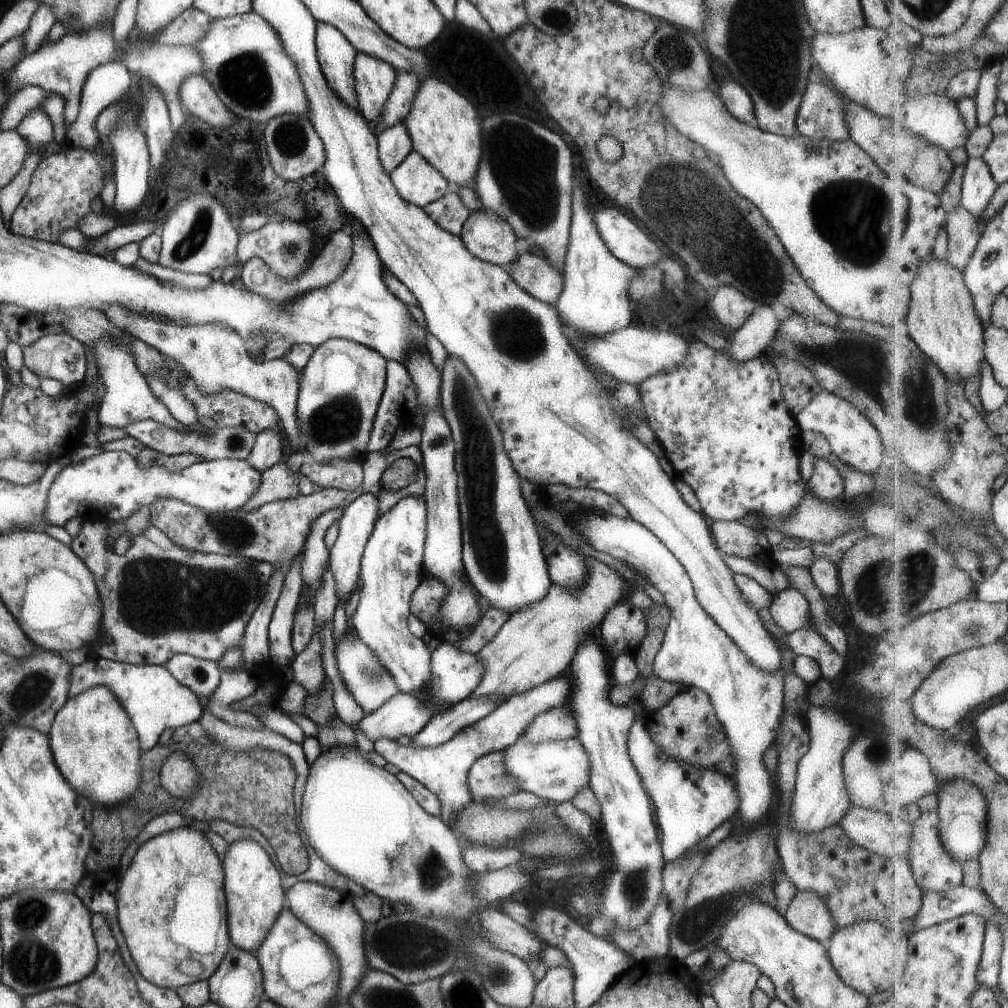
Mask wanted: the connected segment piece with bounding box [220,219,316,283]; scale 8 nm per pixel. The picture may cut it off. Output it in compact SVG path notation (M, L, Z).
M290 219L269 221L257 230L238 236L234 263L223 268L220 279L223 283L231 281L240 272L242 264L251 257L259 257L267 264L271 272L283 280L296 277L296 274L303 270L313 258L311 250L315 242L316 232L313 232L303 220L299 222Z

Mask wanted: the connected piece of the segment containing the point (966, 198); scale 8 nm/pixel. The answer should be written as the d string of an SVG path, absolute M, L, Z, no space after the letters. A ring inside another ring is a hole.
M969 158L962 178L961 206L978 217L989 206L997 185L998 182L982 158Z

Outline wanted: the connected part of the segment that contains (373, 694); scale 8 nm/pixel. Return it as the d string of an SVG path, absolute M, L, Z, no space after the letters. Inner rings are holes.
M345 631L341 638L334 642L334 657L336 660L337 674L365 715L376 711L379 706L387 702L392 696L401 692L388 670L379 662L376 654L359 638Z

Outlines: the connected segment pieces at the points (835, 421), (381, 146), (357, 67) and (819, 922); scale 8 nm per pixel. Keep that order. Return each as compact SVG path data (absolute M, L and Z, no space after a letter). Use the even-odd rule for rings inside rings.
M821 390L793 417L803 434L821 433L829 443L830 452L854 469L873 475L886 462L877 429L855 406L837 395Z
M403 121L384 128L378 133L376 145L379 162L388 175L413 149L411 137Z
M356 52L352 75L358 112L370 127L374 127L393 88L395 69L369 55Z
M797 891L781 915L793 930L820 943L826 944L837 930L826 904L813 891Z

